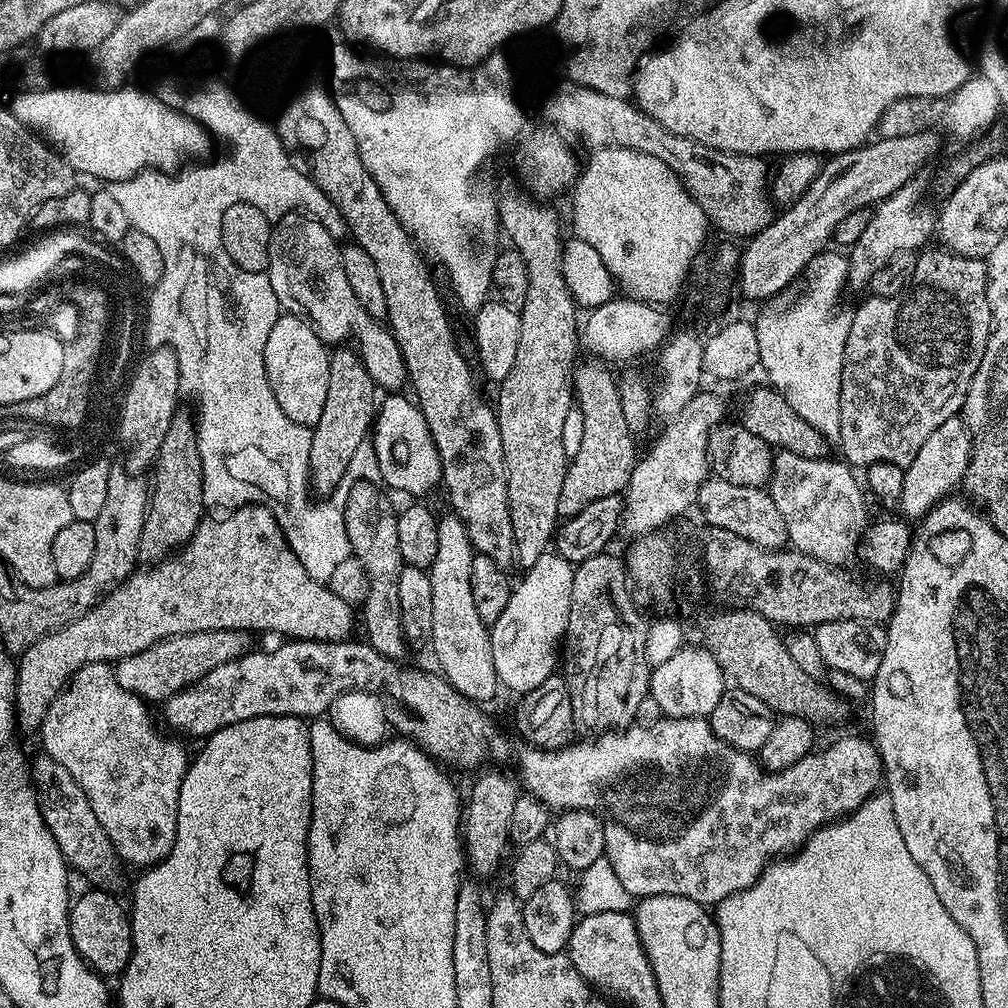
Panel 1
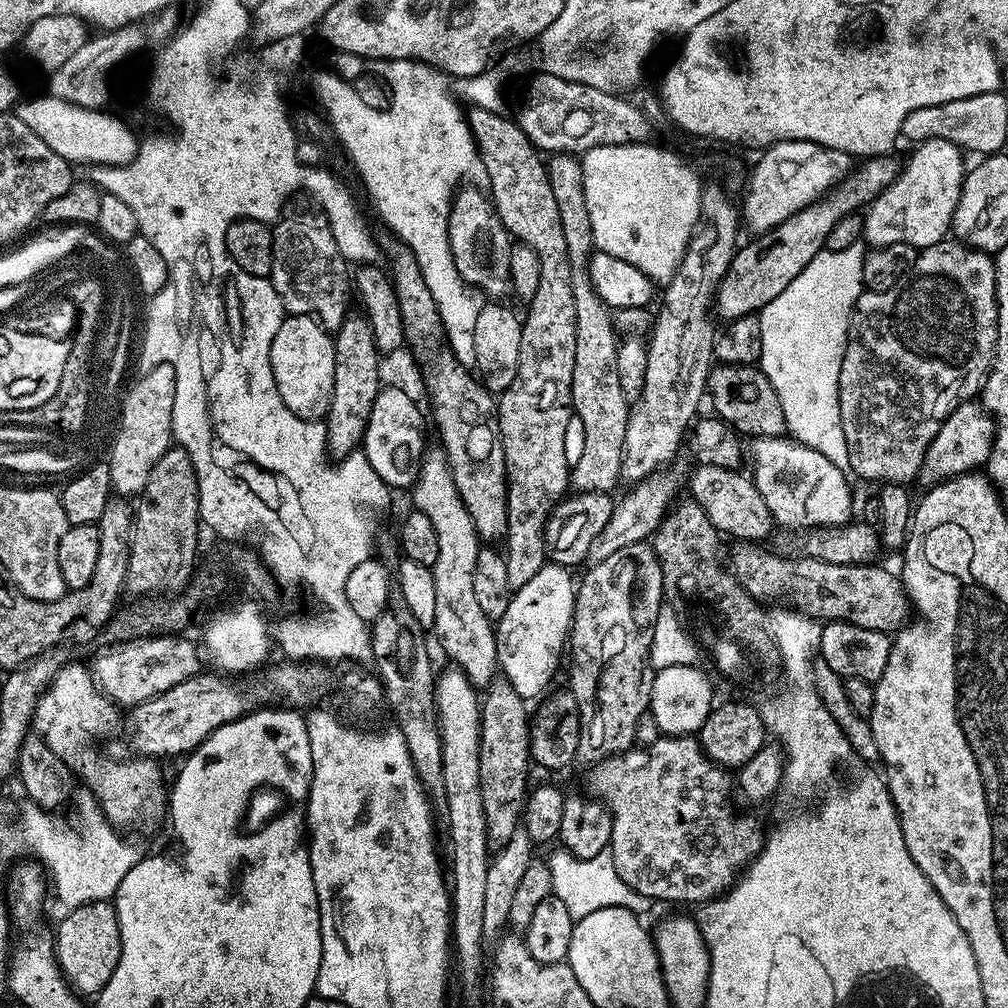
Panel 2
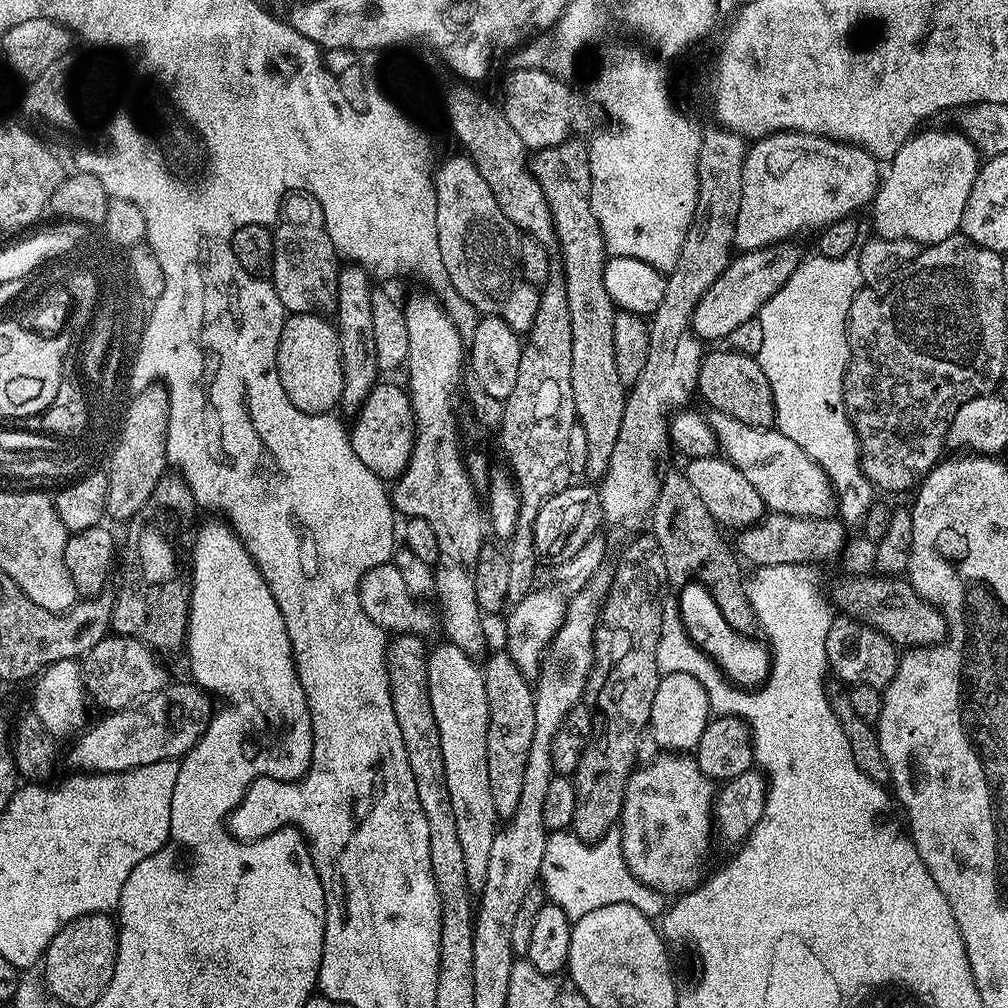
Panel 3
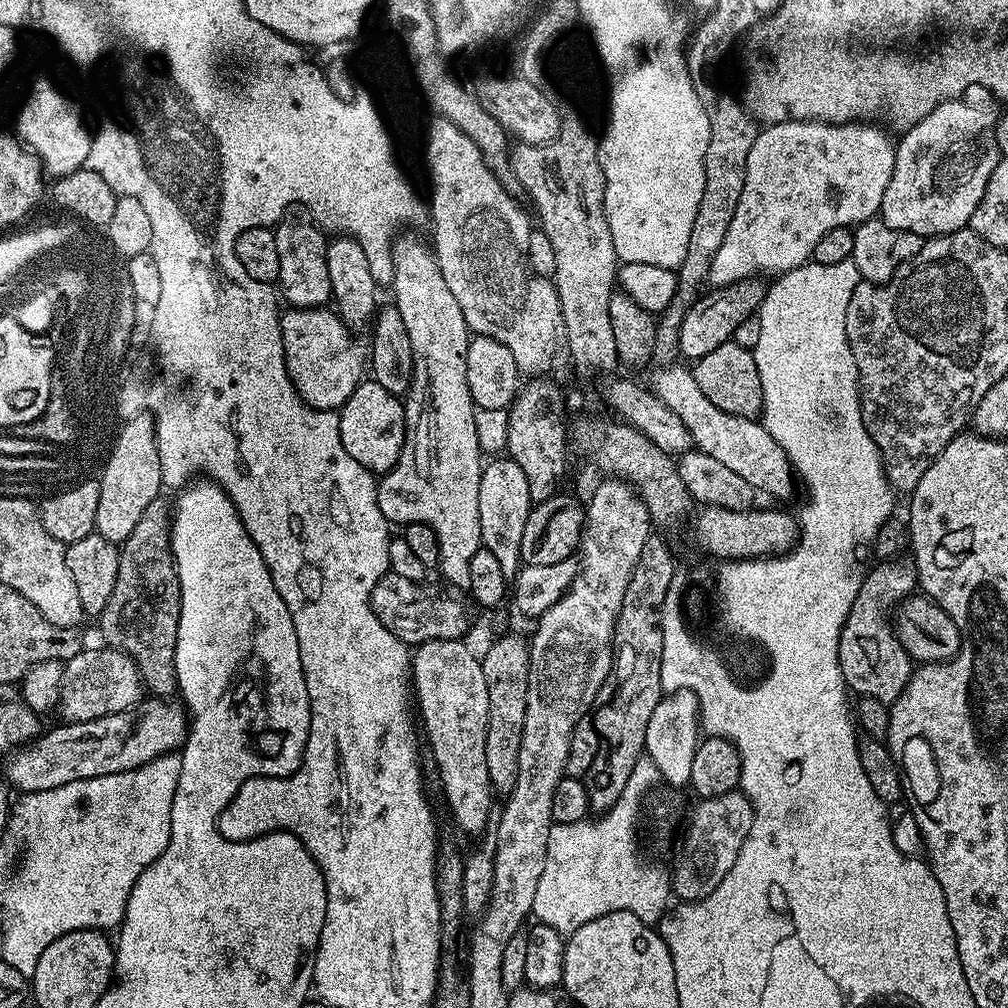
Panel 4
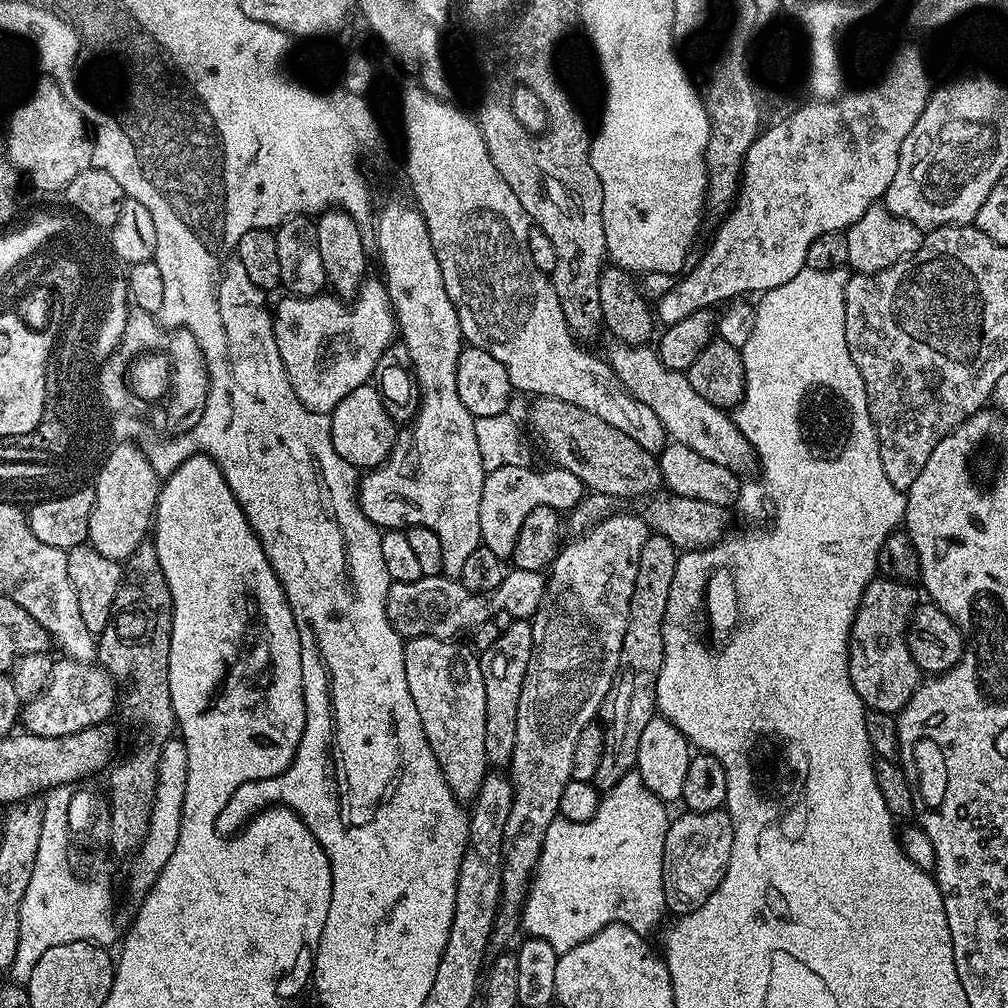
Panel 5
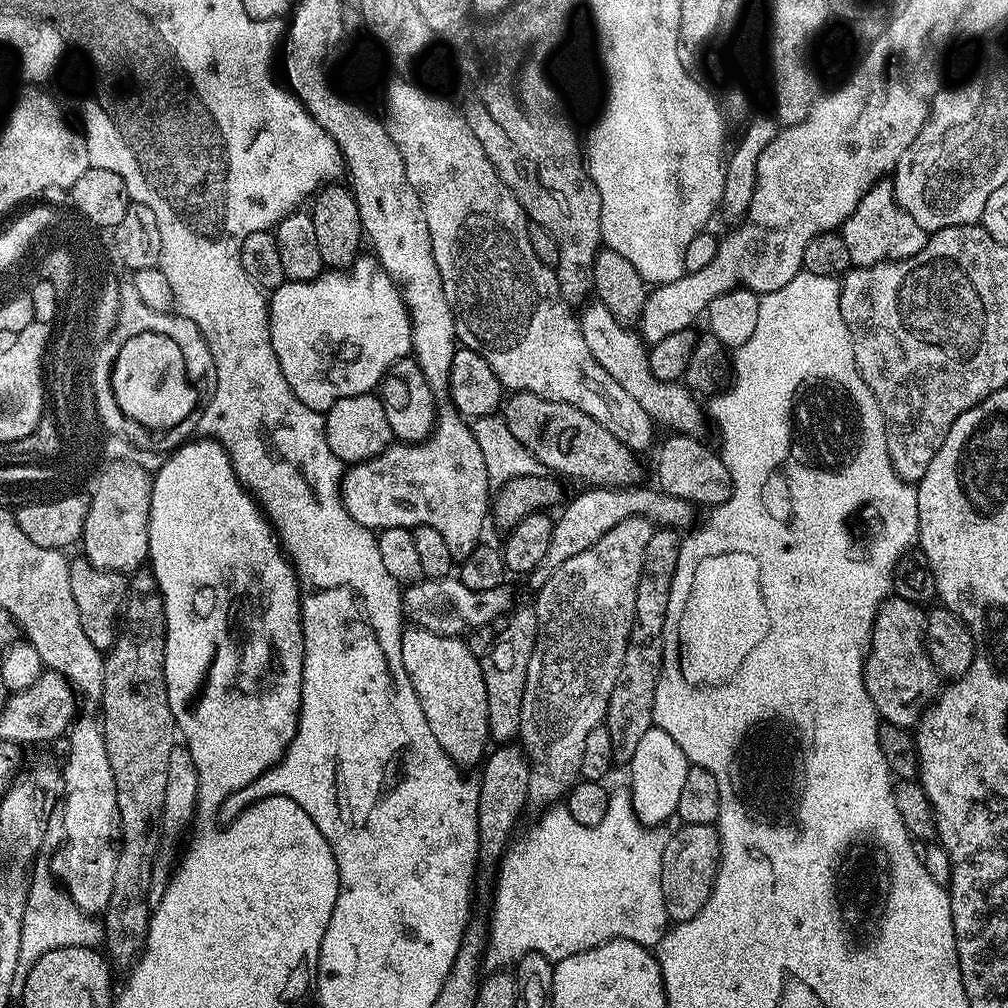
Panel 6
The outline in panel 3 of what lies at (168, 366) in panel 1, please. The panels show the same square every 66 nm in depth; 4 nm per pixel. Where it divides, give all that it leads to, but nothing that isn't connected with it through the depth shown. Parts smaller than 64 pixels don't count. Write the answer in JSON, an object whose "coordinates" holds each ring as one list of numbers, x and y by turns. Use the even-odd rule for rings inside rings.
{"coordinates":[[159,383,139,389,123,409,119,436,107,459,108,493,107,515,127,522,154,494,154,486,166,474,169,467,166,454,166,430,168,429,168,394]]}

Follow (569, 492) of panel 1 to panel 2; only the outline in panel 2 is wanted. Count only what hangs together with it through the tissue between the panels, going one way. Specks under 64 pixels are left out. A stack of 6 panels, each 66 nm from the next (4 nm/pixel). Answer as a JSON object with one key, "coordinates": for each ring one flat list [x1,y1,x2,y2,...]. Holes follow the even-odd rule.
{"coordinates":[[556,154,547,161,548,181,552,183,554,190,554,198,558,202,558,210,562,214,562,230,566,234,566,250,570,254,570,266,572,267,572,285,574,286,574,314,576,315,576,345,574,346,574,378,572,379,572,410,575,419,578,421,578,428,580,424,580,432,584,437,580,440,580,457,575,457,574,463,570,468,570,484,577,493,582,492,607,492,613,491,616,482,621,481,620,471,622,470,622,454,624,453,624,442,626,440,626,422,628,421,628,413,630,411,630,401,627,394,622,390,622,385,618,379,618,350,616,349,618,343,617,333,614,331,614,316,607,305,604,304,602,298,592,289,591,278,588,276,587,266,589,260,592,259,594,253,594,245,592,242,592,231,590,230,590,216,586,214,586,206,584,205,584,191,582,190,582,166,580,160,575,155,569,154]]}

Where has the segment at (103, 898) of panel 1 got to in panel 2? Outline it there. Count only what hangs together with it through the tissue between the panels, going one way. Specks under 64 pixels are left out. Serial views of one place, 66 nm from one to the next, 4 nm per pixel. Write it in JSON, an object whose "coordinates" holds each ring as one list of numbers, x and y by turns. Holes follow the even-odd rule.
{"coordinates":[[99,900,78,906,78,910,70,910,70,914,59,917,57,924,60,925,54,928,56,961,60,963,69,985,80,994,99,994,106,982,110,982,110,974,114,974,114,966,118,966,118,958,122,954,116,904]]}

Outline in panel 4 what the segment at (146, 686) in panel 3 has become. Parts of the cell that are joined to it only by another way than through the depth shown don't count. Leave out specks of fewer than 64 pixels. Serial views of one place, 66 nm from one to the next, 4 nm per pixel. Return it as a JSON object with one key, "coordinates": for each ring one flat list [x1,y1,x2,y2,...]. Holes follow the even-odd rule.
{"coordinates":[[99,646,85,647,64,664,64,677,60,683,58,712,65,721,77,724,94,718,106,718,110,714,127,712,135,708,145,695,144,682,134,661,117,648]]}

